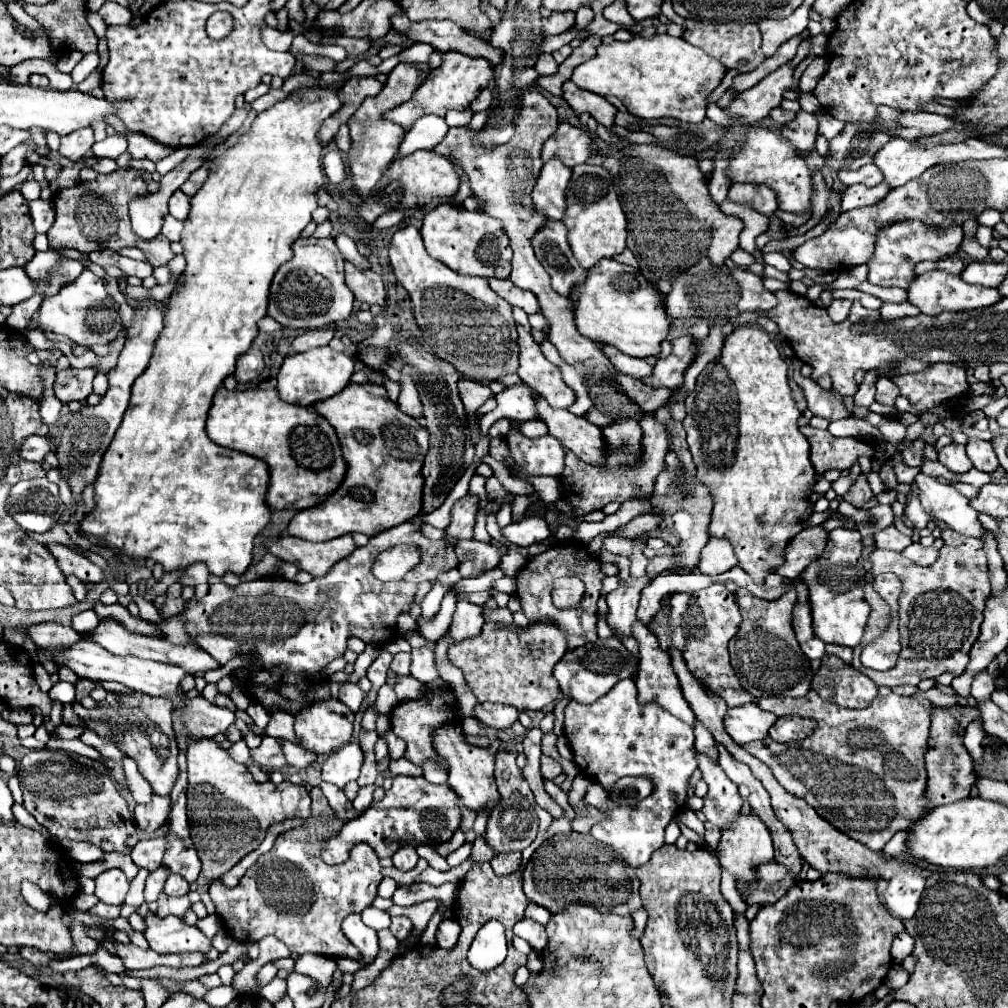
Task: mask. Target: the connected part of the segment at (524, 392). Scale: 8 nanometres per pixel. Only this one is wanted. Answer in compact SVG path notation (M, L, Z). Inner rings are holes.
M527 385L509 387L507 391L499 393L497 409L481 417L481 429L489 429L497 419L517 419L517 421L531 421L537 417L537 407L531 397L531 389Z

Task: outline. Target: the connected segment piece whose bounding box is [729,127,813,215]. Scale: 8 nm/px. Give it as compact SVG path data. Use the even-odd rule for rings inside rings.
M749 127L743 141L743 149L735 153L729 161L729 177L735 183L765 183L777 193L779 209L791 213L807 213L811 209L811 177L805 159L799 151L787 141L781 139L781 131L771 131L767 127Z

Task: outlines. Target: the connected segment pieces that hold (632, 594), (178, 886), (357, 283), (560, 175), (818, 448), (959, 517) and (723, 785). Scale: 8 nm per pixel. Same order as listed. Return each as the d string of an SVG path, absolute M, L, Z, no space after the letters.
M629 577L625 581L619 579L619 587L607 593L607 623L613 631L631 637L631 625L637 621L635 613L639 605L639 595L645 585L649 585L649 577Z
M171 875L165 883L165 889L163 893L167 895L173 895L173 897L181 897L181 895L187 895L189 893L189 883L181 877L181 875Z
M345 263L345 281L347 287L355 293L357 301L365 301L369 305L381 305L381 307L387 305L381 275L373 271L357 269L353 263Z
M557 159L547 161L543 165L537 185L533 189L533 203L539 213L557 221L563 217L569 177L571 177L571 169Z
M811 425L801 427L811 443L811 461L819 475L829 469L845 471L851 469L859 457L873 457L875 447L855 437L835 437L829 431L813 429Z
M917 475L921 507L937 521L943 521L953 531L965 537L977 537L985 541L989 531L979 523L977 511L969 505L969 499L963 497L953 485L941 485L935 477Z
M697 753L699 769L703 771L703 779L709 785L709 793L705 795L705 807L703 813L707 821L717 825L719 829L729 829L731 821L737 819L737 813L741 813L743 797L737 791L737 785L729 781L725 771L711 763L705 755Z

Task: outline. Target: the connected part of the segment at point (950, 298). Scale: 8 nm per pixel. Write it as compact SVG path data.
M929 271L921 277L915 277L909 285L909 303L917 305L921 309L921 313L929 315L929 317L937 317L937 313L943 311L965 311L965 309L981 309L981 307L991 307L997 301L1001 301L1001 293L999 289L991 289L991 287L981 287L981 285L969 285L965 283L959 275L951 275L945 271Z

